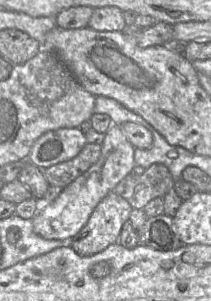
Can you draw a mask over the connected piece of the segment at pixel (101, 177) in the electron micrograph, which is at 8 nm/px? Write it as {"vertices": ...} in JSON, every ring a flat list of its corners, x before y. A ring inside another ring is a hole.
{"vertices":[[112,124,105,133,98,161,66,186,56,199,40,208,32,218,34,232,47,240,69,242,87,223,99,202,131,173,136,165,134,149,122,127]]}

